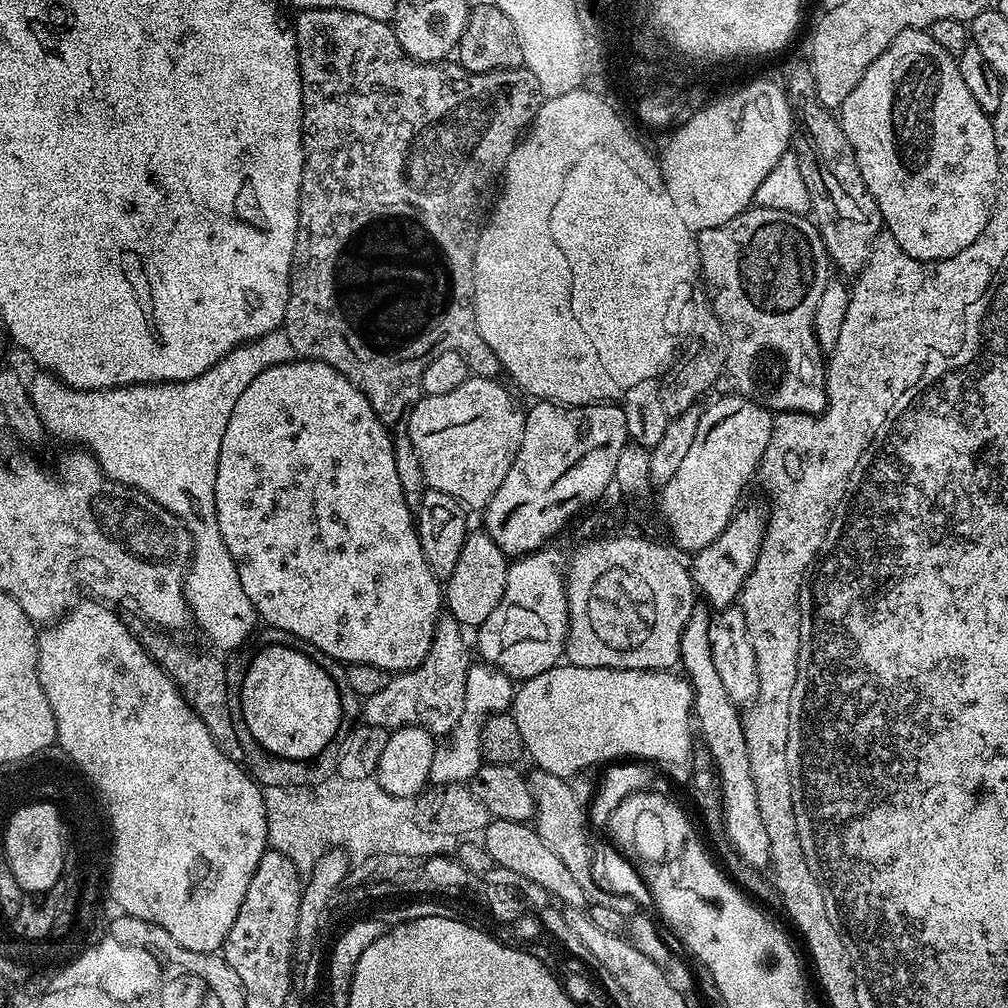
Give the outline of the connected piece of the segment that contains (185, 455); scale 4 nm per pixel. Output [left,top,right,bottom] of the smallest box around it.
[30,330,294,650]

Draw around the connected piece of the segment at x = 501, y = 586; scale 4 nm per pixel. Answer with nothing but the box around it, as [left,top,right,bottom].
[442,530,510,630]

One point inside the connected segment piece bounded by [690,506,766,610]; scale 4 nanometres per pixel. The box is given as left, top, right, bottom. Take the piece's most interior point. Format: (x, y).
(719, 571)

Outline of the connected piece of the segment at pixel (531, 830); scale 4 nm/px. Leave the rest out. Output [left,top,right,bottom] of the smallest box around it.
[482,818,585,909]

